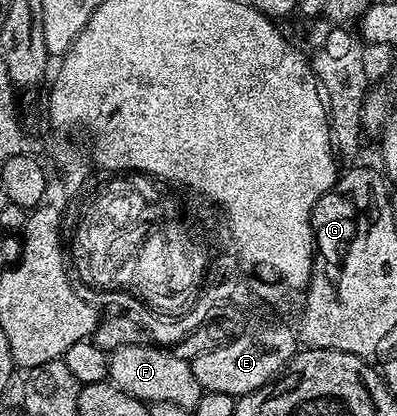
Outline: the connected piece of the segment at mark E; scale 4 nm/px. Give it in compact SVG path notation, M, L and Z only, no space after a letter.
M273 328L253 335L252 338L241 339L240 343L234 343L232 346L205 351L202 355L193 357L191 362L195 381L199 381L202 392L214 391L240 397L249 395L278 378L298 350L289 338L289 332Z

